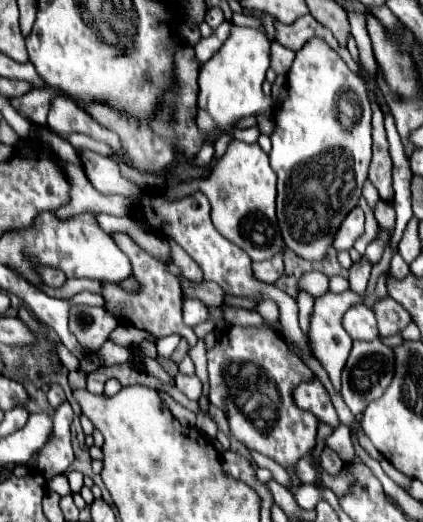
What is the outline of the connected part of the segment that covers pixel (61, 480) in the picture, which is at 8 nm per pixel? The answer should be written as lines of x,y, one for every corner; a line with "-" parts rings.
57,474
57,476
49,478
49,488
55,490
61,497
71,494
71,488
69,488
69,482
67,482
65,474

